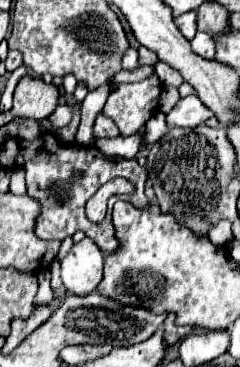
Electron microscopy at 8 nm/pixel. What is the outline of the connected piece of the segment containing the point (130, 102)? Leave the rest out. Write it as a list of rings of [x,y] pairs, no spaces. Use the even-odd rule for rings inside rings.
[[[150,76],[136,84],[120,84],[110,92],[104,114],[110,116],[120,134],[138,134],[156,112],[156,102],[162,90],[158,76]]]

